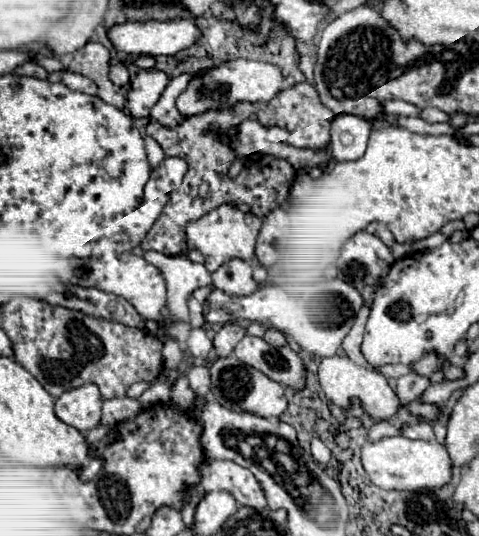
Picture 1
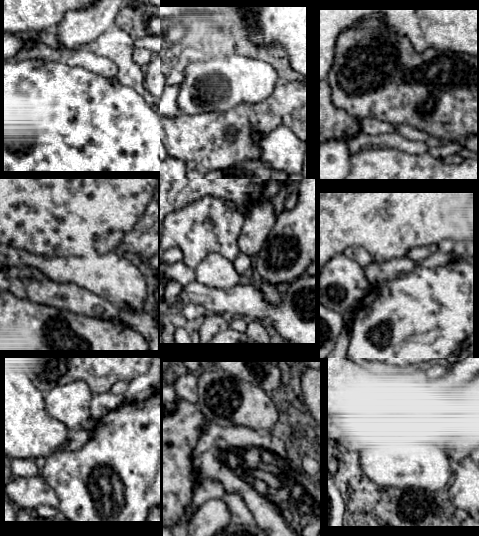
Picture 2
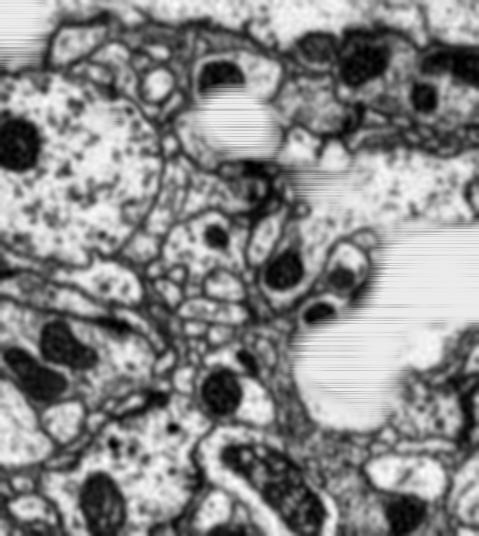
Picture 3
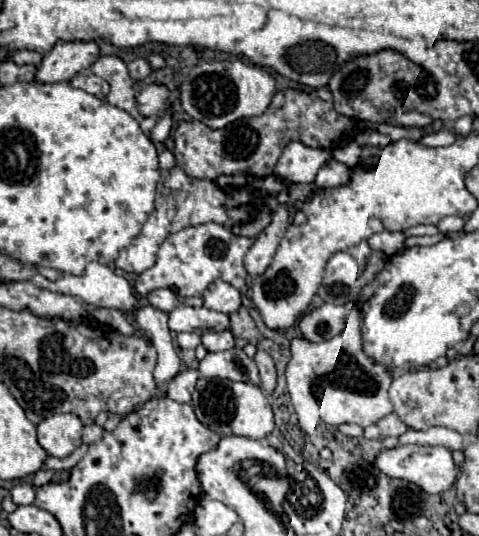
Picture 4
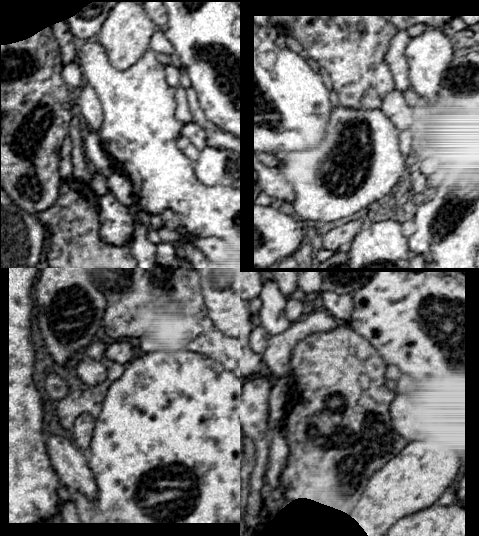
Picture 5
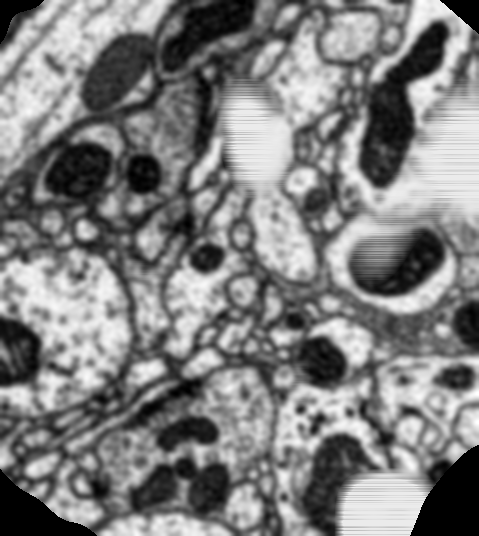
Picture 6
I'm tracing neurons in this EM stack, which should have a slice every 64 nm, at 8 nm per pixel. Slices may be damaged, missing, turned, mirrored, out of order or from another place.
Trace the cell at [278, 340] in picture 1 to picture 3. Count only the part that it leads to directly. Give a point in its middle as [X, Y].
[264, 347]

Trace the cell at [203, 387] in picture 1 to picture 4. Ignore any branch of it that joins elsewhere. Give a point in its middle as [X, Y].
[182, 387]

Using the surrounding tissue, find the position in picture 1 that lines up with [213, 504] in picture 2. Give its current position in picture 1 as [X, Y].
[225, 491]

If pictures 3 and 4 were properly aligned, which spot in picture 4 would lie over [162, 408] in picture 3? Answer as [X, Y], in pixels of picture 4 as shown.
[159, 419]

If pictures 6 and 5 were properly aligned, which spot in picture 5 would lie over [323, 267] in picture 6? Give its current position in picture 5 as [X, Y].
[304, 218]

